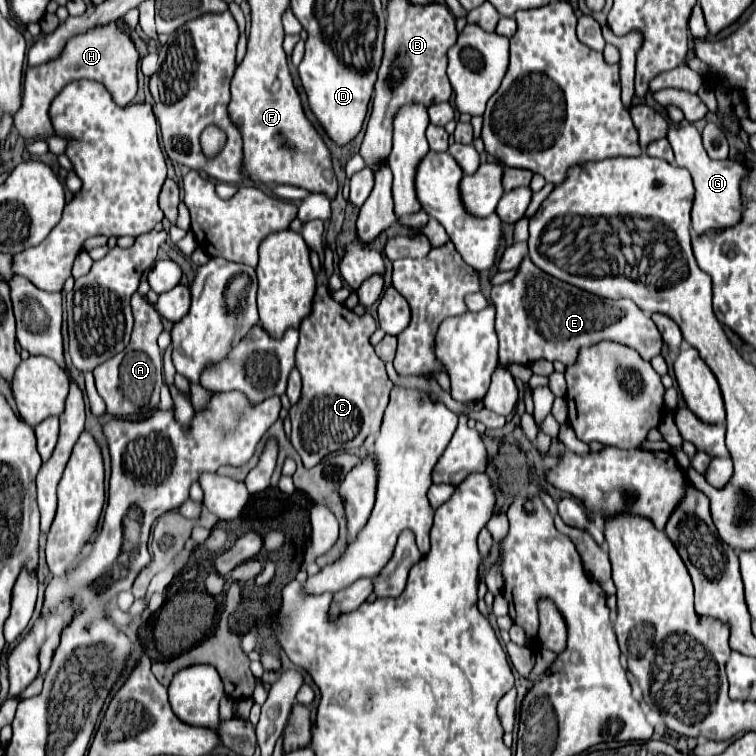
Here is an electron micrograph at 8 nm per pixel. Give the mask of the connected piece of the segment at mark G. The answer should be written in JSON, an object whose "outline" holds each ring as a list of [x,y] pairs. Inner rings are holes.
{"outline":[[[693,125],[685,127],[671,127],[667,133],[667,139],[675,151],[675,161],[679,167],[689,169],[693,183],[695,183],[695,203],[691,211],[693,219],[693,233],[701,237],[703,233],[711,229],[729,229],[735,227],[743,217],[743,195],[741,195],[741,179],[749,173],[745,165],[733,159],[715,161],[707,155],[701,133]]]}

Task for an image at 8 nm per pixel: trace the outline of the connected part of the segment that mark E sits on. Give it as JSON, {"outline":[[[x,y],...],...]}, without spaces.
{"outline":[[[529,257],[519,265],[519,273],[513,281],[495,285],[491,301],[497,309],[495,329],[499,335],[499,367],[493,373],[491,387],[483,397],[483,405],[497,415],[509,415],[517,403],[517,387],[509,371],[503,371],[507,363],[533,363],[537,359],[573,363],[577,349],[593,345],[603,339],[621,341],[641,353],[647,361],[661,353],[663,341],[651,315],[641,311],[629,299],[603,299],[587,293],[579,287],[563,283],[541,269],[537,269]]]}

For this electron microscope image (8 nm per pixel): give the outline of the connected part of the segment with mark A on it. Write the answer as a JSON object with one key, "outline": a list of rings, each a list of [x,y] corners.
{"outline":[[[135,293],[131,297],[131,307],[135,315],[135,327],[129,345],[109,361],[101,363],[93,373],[97,391],[107,405],[107,415],[113,415],[117,419],[139,421],[145,419],[153,409],[157,409],[159,389],[165,383],[161,349],[157,345],[157,337],[163,331],[163,323],[157,309],[143,295]]]}

